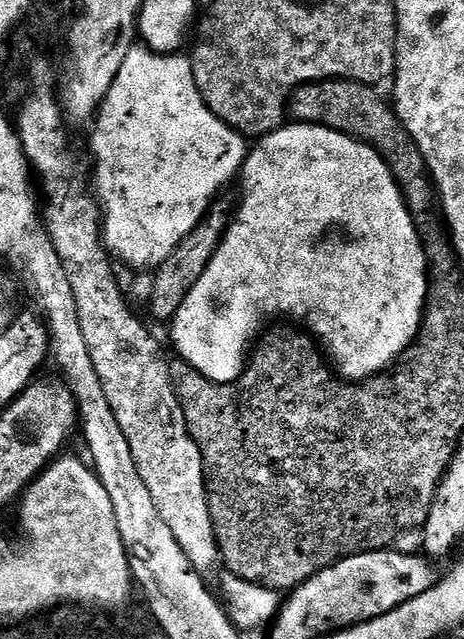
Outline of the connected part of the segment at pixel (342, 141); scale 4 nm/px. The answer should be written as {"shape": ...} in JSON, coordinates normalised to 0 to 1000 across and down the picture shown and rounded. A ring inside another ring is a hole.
{"shape":[[[621,191],[597,207],[558,214],[550,225],[537,236],[522,264],[522,282],[526,275],[526,288],[534,293],[526,300],[526,315],[519,316],[511,332],[506,327],[491,352],[491,362],[485,363],[461,404],[444,416],[435,435],[427,435],[418,454],[409,454],[409,460],[401,460],[377,501],[369,502],[371,532],[379,537],[377,556],[418,579],[433,582],[446,595],[491,601],[498,595],[513,593],[526,582],[530,559],[537,556],[547,534],[563,524],[565,515],[571,512],[567,507],[575,501],[586,501],[593,495],[614,495],[623,501],[621,504],[636,504],[642,495],[668,495],[677,510],[685,507],[685,513],[698,516],[698,523],[711,520],[703,513],[728,513],[733,507],[741,510],[737,513],[737,545],[713,545],[705,556],[724,563],[735,585],[746,592],[791,595],[795,590],[817,590],[821,585],[834,584],[847,574],[856,552],[877,540],[899,537],[903,526],[897,524],[907,524],[922,474],[922,405],[914,396],[914,380],[905,377],[897,346],[888,343],[884,329],[862,302],[862,294],[845,275],[845,268],[836,264],[834,252],[800,225],[787,225],[782,219],[761,219],[746,208],[722,207],[720,202],[692,194]],[[802,435],[806,435],[806,451],[793,451],[797,460],[789,463],[789,438],[797,438],[793,444],[802,448]],[[759,454],[767,454],[767,466],[776,466],[780,473],[789,473],[789,466],[793,466],[797,473],[810,469],[810,473],[836,476],[828,482],[819,479],[815,491],[810,491],[810,485],[806,488],[797,485],[797,504],[806,504],[806,513],[815,513],[815,516],[828,513],[836,520],[828,520],[828,523],[772,523],[772,520],[763,520],[759,523]],[[802,454],[806,454],[810,466],[802,466]],[[784,526],[828,526],[828,529],[780,532]]]}

